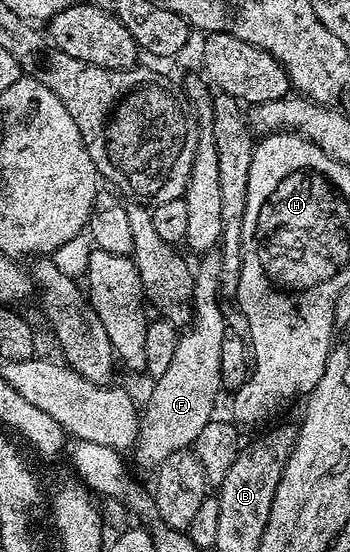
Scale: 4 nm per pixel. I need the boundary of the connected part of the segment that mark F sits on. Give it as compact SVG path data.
M209 253L204 256L205 259L201 264L196 264L195 278L193 281L193 313L194 320L188 327L184 328L177 336L177 344L175 345L175 358L171 360L171 365L167 368L167 373L163 373L163 377L159 377L152 384L153 392L149 395L149 400L146 401L145 407L143 403L143 414L140 416L140 427L138 429L138 437L135 444L135 452L137 451L137 463L141 467L149 467L149 469L156 469L163 461L167 461L167 457L171 457L171 453L176 451L183 451L192 448L195 437L199 437L199 432L203 430L203 425L207 425L209 420L214 418L215 411L213 406L217 403L217 394L222 394L223 388L221 385L221 374L219 373L219 353L223 350L223 337L226 335L225 329L225 313L223 310L221 295L221 261L216 254Z

